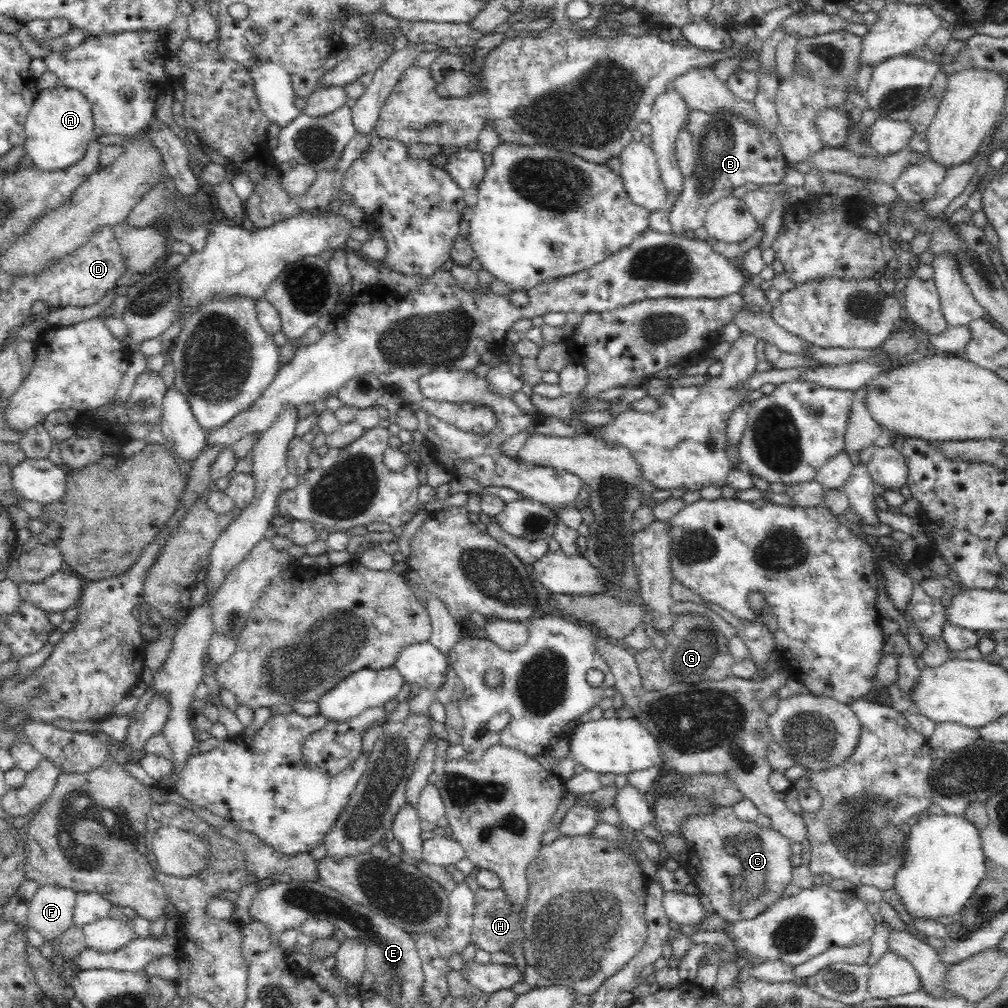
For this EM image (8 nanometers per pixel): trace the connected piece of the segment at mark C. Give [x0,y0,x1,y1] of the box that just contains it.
[680,807,794,923]

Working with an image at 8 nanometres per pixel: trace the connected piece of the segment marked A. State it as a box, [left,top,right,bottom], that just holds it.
[24,85,96,172]

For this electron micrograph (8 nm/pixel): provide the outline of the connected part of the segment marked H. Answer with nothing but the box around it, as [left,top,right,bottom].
[470,888,526,958]

